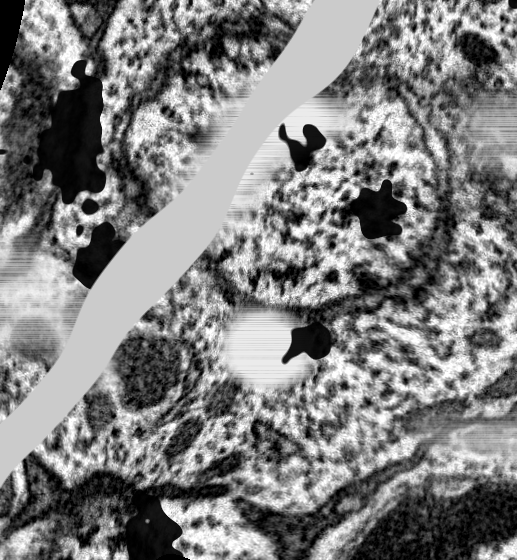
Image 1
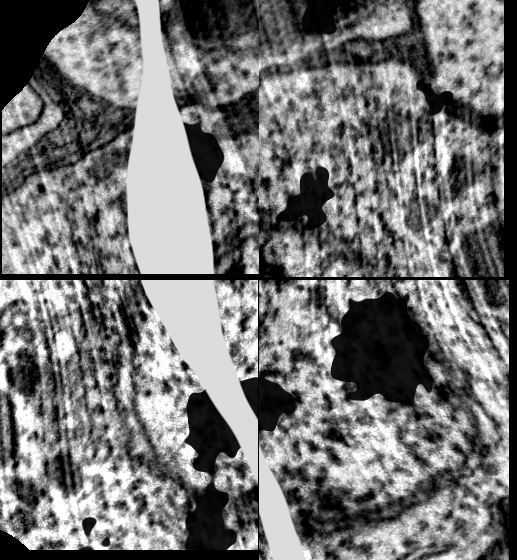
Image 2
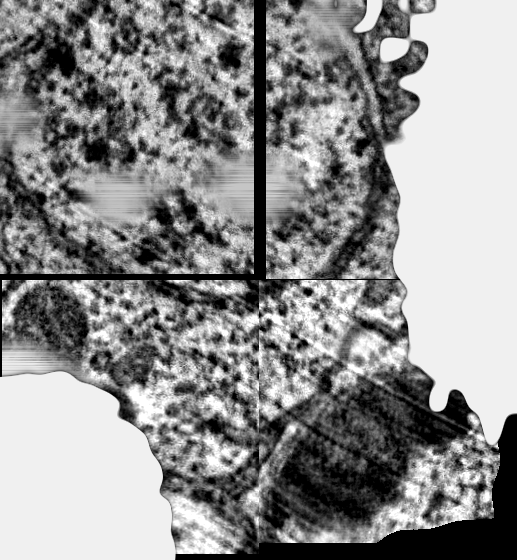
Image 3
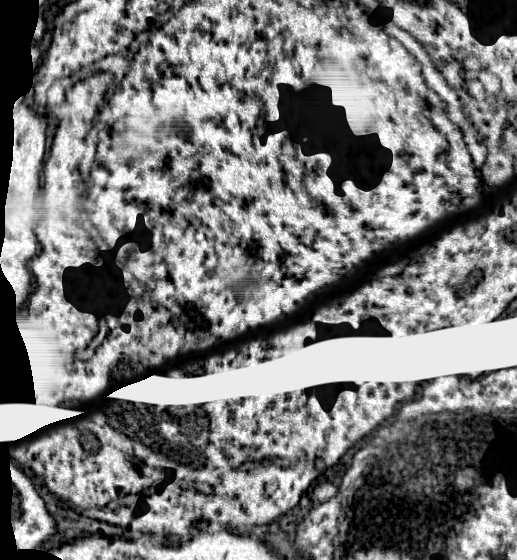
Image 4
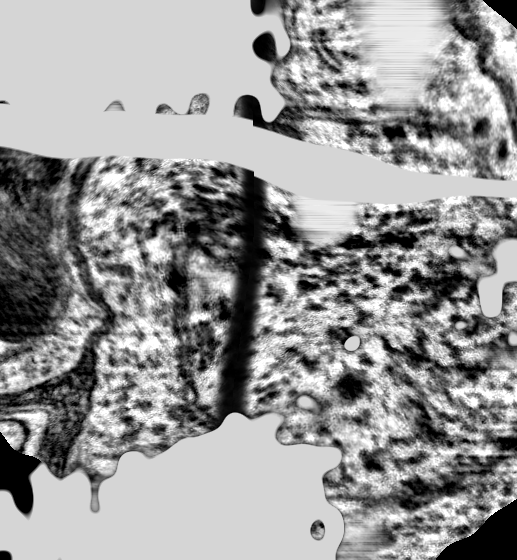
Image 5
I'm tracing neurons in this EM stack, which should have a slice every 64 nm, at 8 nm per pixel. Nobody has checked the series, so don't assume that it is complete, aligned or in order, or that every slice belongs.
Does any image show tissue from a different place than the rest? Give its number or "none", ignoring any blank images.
none

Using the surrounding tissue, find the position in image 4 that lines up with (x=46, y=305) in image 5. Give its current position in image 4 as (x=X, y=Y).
(x=473, y=419)

